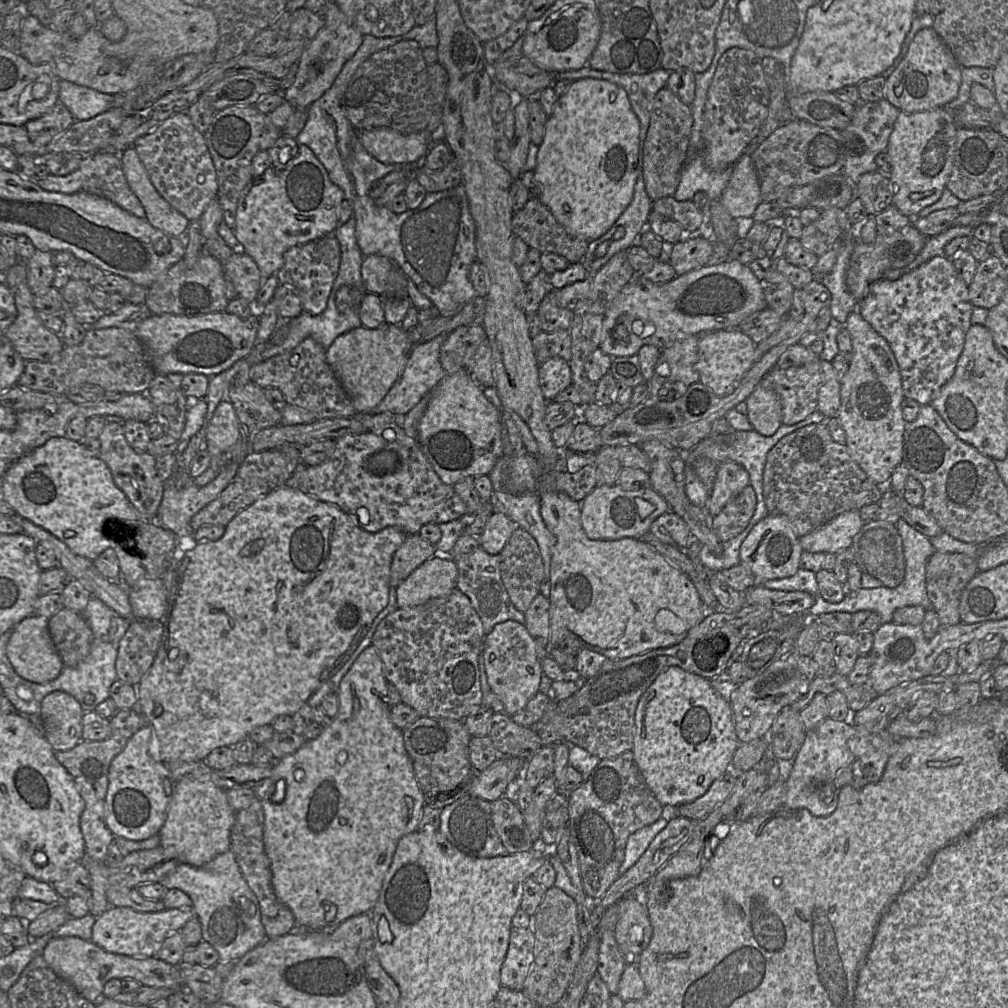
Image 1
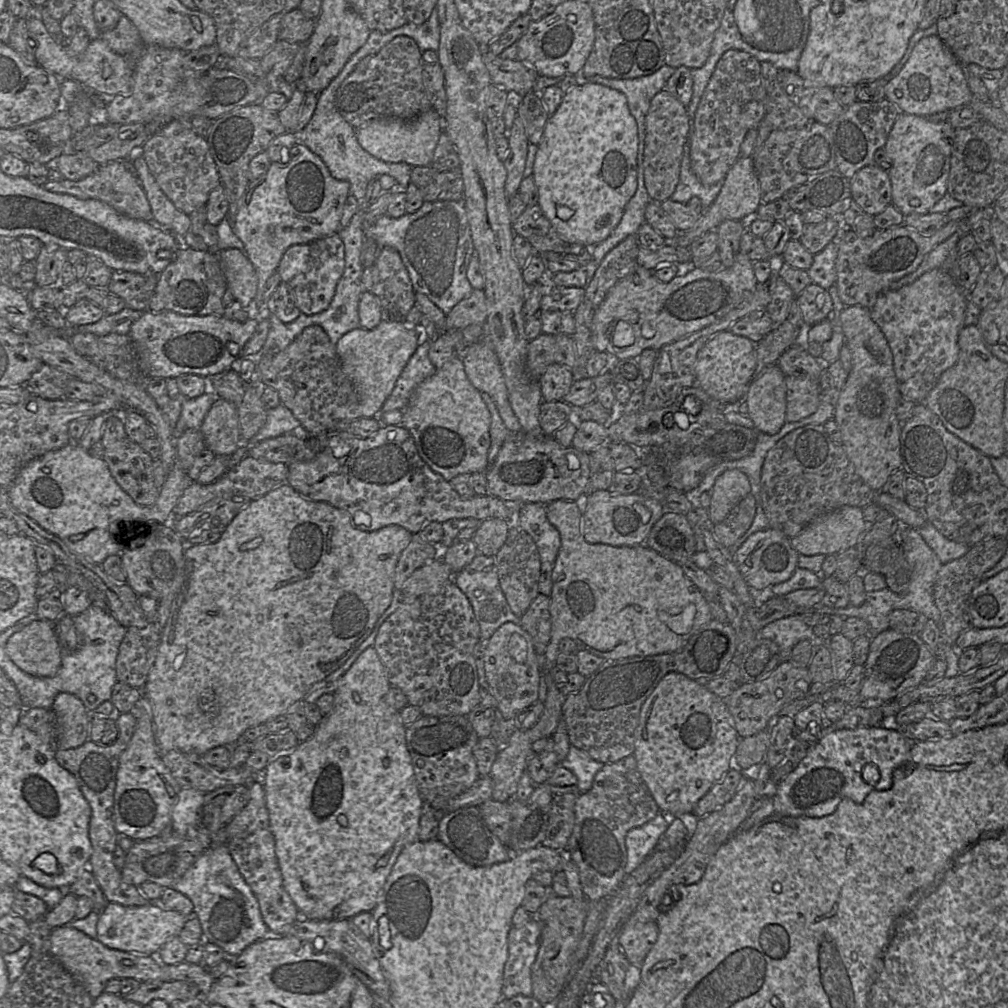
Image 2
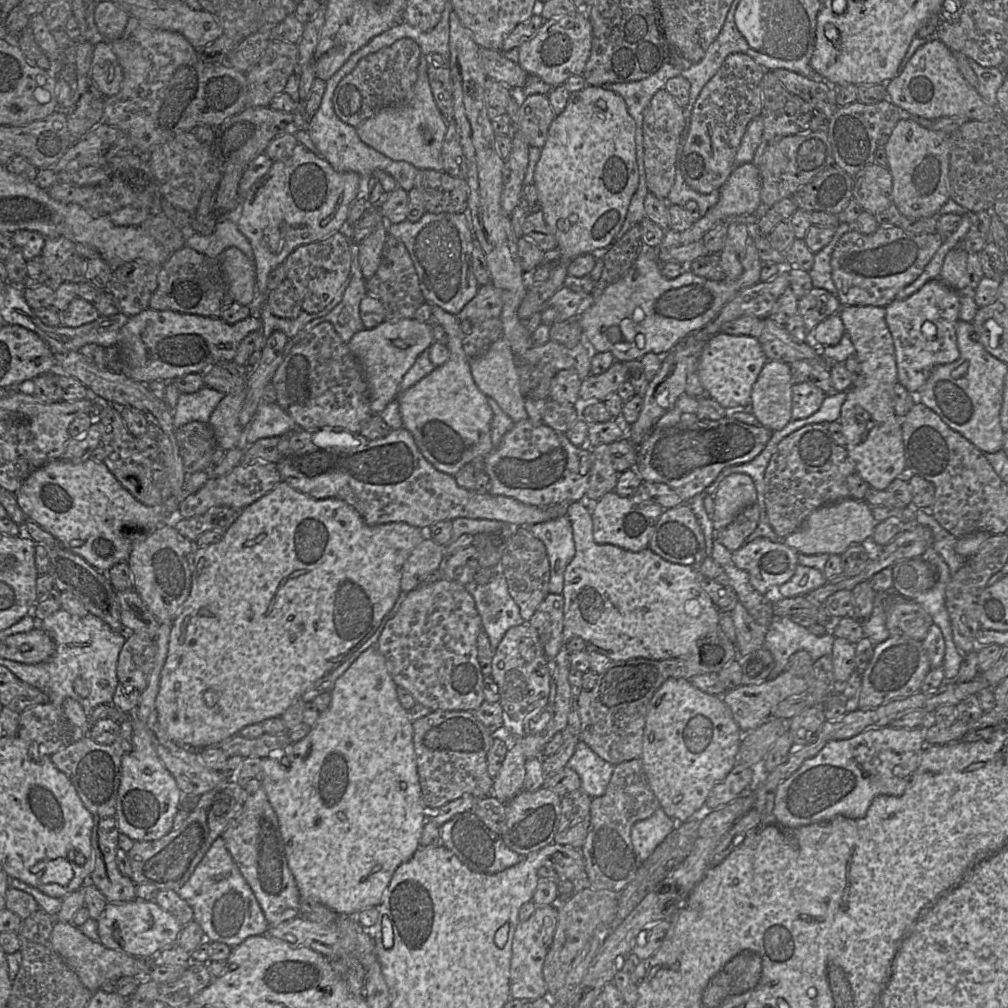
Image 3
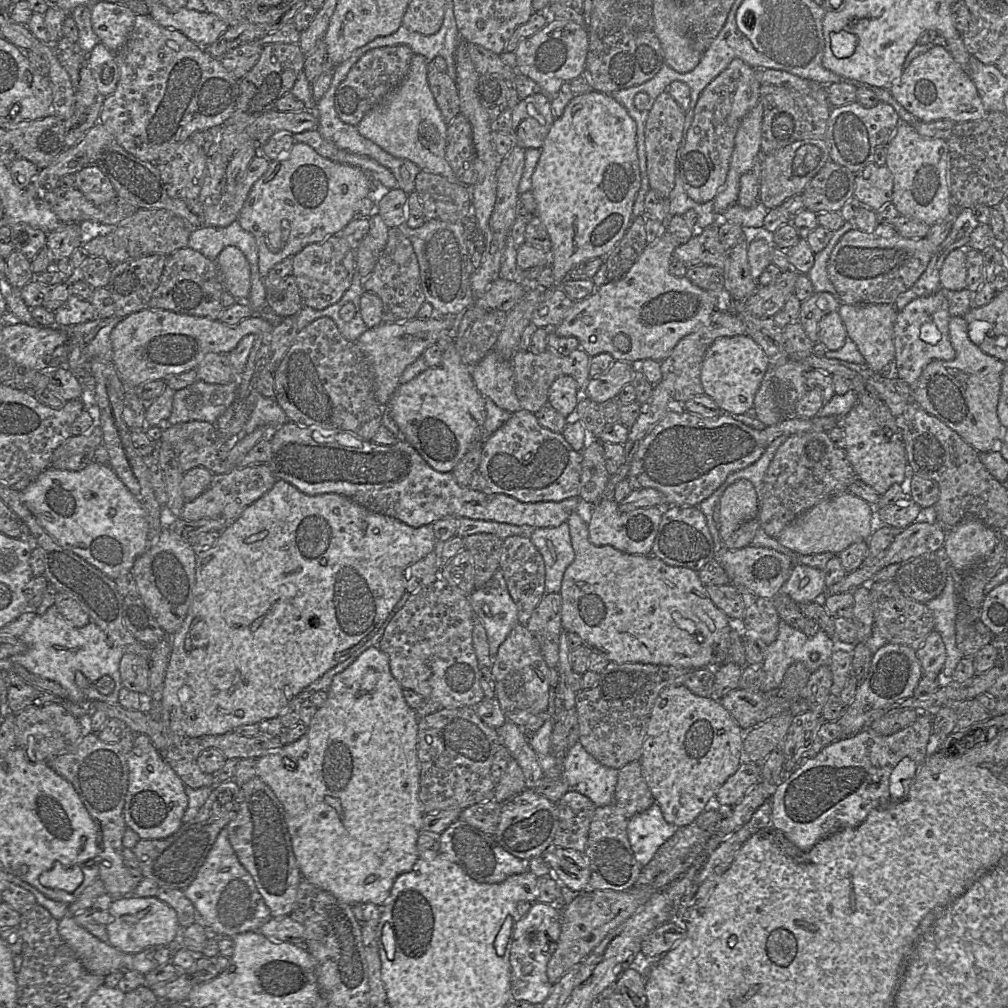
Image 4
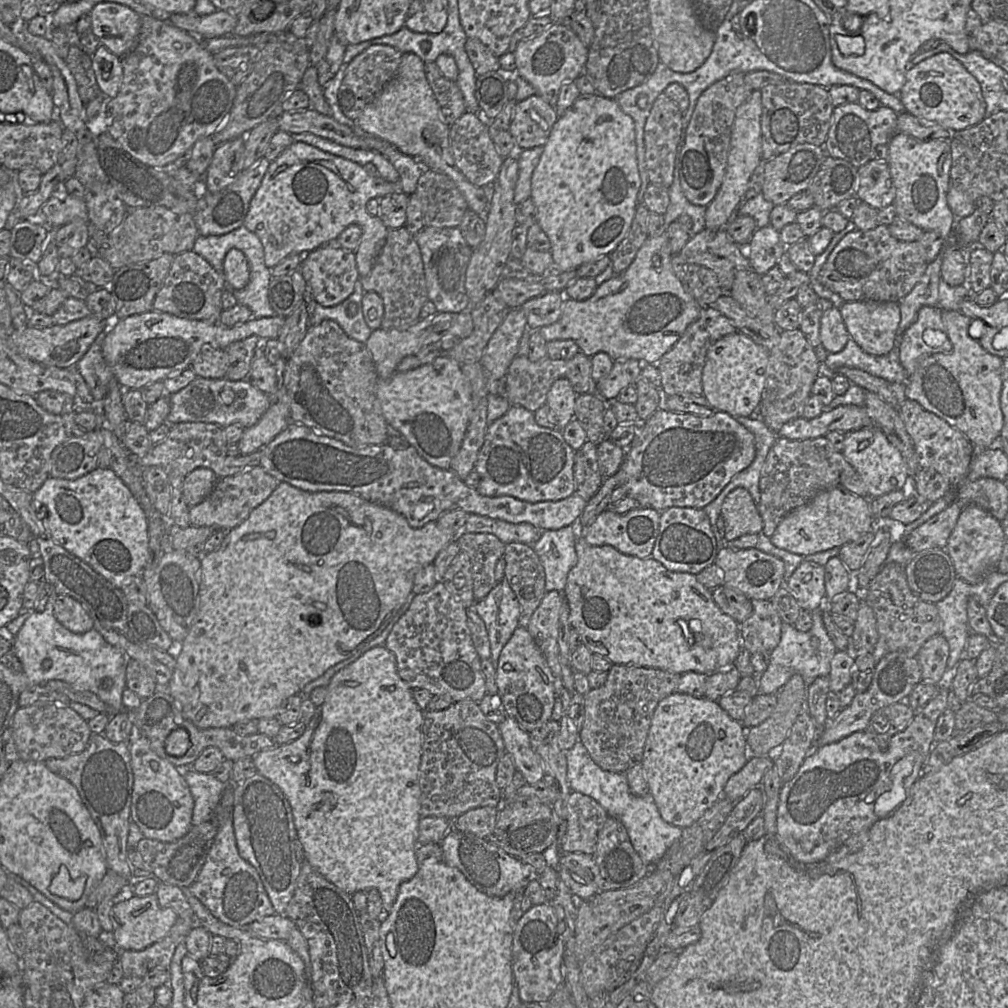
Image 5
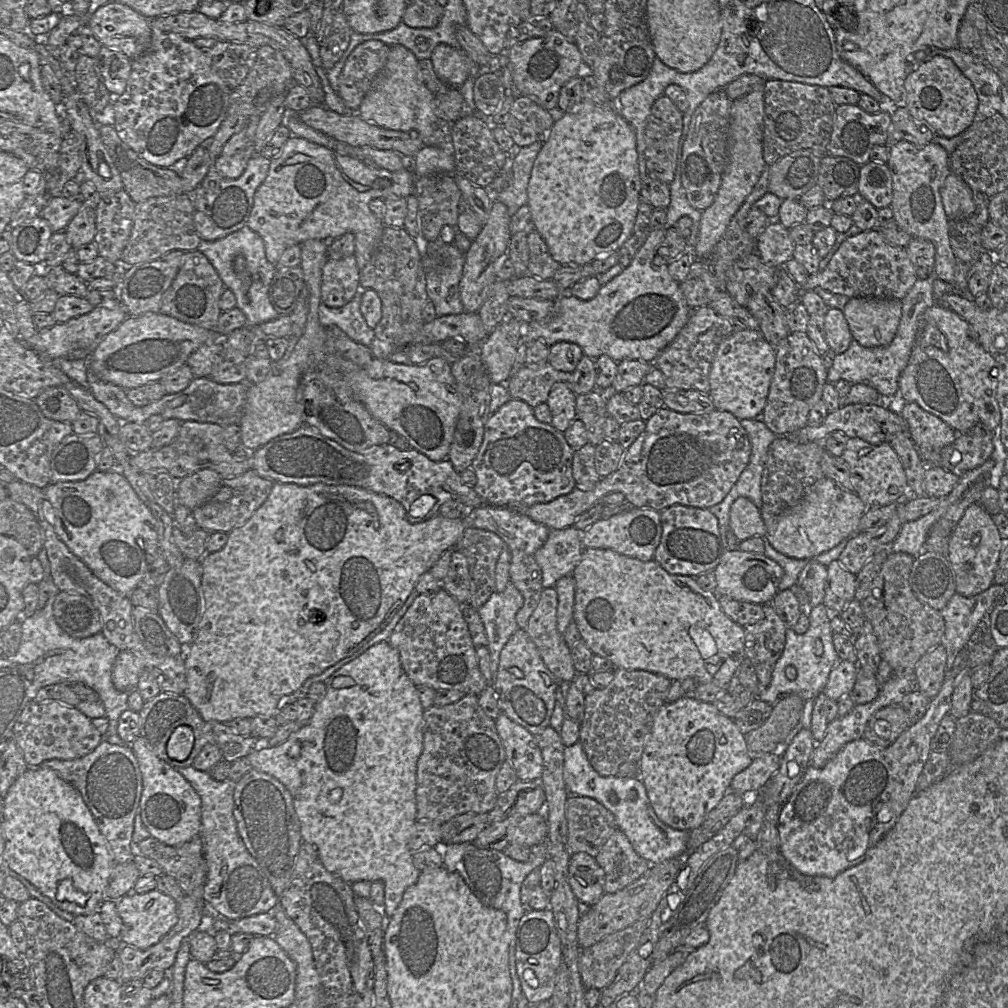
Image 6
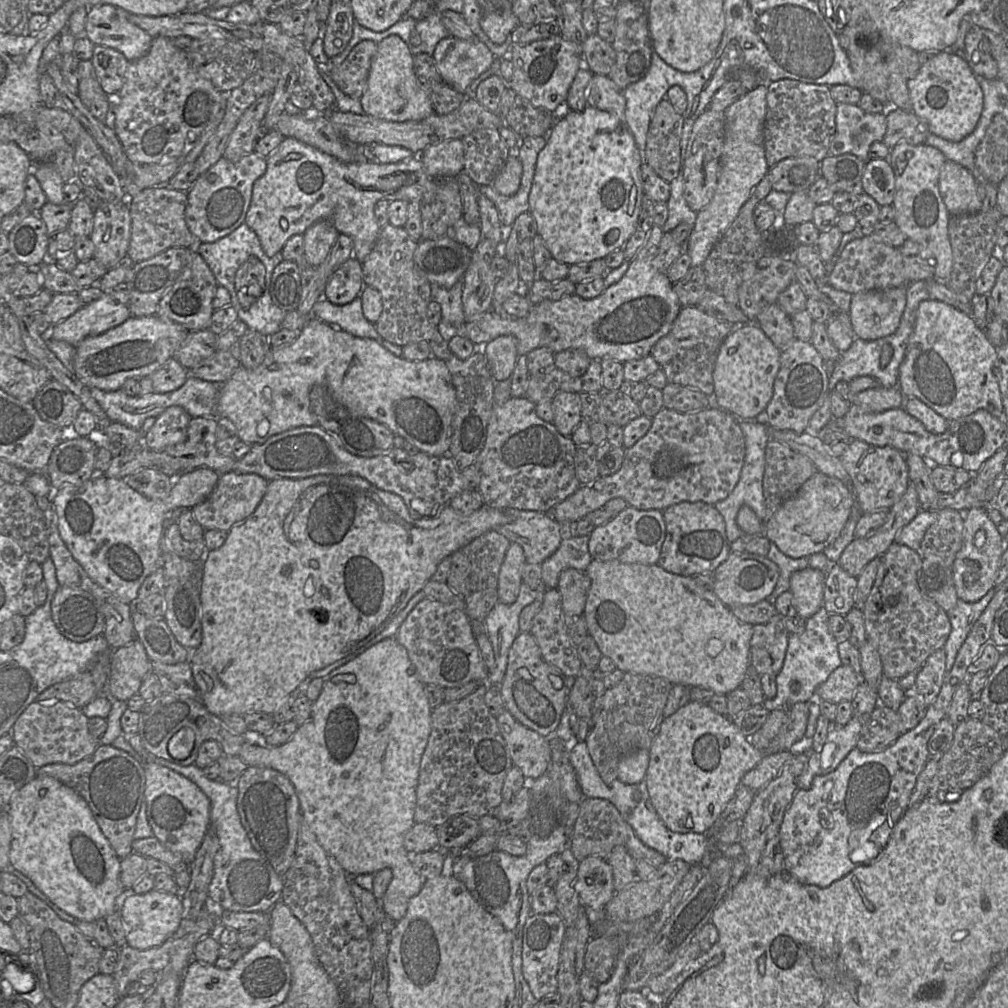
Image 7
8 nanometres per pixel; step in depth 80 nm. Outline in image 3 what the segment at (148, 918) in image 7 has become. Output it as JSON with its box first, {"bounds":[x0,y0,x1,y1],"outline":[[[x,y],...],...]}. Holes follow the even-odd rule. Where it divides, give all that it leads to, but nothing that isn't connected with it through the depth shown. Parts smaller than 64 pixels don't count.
{"bounds":[98,899,182,960],"outline":[[[141,899],[108,903],[98,920],[98,933],[102,945],[148,960],[153,960],[165,947],[176,944],[182,928],[178,920],[155,901]]]}

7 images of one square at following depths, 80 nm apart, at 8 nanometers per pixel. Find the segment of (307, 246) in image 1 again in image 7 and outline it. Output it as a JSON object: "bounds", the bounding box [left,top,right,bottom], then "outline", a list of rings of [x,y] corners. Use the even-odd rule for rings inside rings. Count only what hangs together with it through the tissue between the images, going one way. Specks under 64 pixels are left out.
{"bounds":[324,256,364,305],"outline":[[[352,256],[331,275],[325,287],[324,298],[335,305],[348,304],[364,286],[362,264]]]}

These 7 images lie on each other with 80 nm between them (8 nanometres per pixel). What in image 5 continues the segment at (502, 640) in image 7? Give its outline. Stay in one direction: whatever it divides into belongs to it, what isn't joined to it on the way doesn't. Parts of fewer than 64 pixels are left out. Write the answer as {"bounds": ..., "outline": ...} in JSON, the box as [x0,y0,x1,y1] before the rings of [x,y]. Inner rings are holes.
{"bounds":[473,578,520,669],"outline":[[[504,578],[495,585],[484,599],[475,602],[473,608],[485,623],[490,641],[490,660],[496,669],[502,648],[519,626],[520,604],[508,581]]]}

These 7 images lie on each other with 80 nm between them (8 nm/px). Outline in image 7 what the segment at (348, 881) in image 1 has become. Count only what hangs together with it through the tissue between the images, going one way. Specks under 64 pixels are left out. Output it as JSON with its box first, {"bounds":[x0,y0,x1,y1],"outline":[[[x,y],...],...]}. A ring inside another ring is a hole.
{"bounds":[239,637,432,922],"outline":[[[395,637],[383,639],[370,646],[352,661],[330,672],[324,679],[322,691],[318,699],[312,704],[311,717],[303,725],[298,727],[288,742],[280,746],[259,746],[246,742],[241,748],[239,757],[248,766],[269,767],[283,773],[290,779],[299,799],[303,819],[315,834],[319,844],[338,861],[349,876],[355,877],[360,874],[375,874],[384,868],[390,868],[392,870],[393,877],[381,899],[381,906],[387,917],[394,922],[398,922],[405,916],[409,900],[421,891],[425,881],[415,871],[411,862],[411,854],[404,846],[405,834],[415,824],[414,813],[417,803],[416,790],[420,762],[431,732],[432,709],[425,693],[425,685],[419,680],[415,667],[408,657],[407,650]]]}

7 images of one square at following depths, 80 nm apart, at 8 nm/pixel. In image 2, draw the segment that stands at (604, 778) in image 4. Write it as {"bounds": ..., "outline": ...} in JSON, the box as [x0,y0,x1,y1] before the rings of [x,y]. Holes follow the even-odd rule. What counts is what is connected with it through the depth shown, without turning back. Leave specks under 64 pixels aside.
{"bounds":[560,745,604,793],"outline":[[[570,745],[569,752],[560,765],[576,776],[578,793],[586,793],[591,789],[596,773],[604,764],[594,760],[583,750]]]}

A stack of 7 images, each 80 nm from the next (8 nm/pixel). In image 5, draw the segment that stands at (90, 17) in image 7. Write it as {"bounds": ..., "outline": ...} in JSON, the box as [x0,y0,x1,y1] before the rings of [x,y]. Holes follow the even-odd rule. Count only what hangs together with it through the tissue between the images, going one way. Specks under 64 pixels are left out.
{"bounds":[89,2,141,58],"outline":[[[101,2],[93,7],[89,15],[92,32],[100,45],[119,58],[135,49],[141,29],[141,16],[134,10],[115,2]]]}

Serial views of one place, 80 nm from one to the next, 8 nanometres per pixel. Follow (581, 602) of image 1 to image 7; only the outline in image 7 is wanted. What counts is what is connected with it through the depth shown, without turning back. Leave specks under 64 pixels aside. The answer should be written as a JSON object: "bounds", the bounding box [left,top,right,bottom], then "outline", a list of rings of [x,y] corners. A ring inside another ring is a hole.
{"bounds":[583,559,753,695],"outline":[[[593,559],[584,572],[591,581],[583,611],[587,632],[594,638],[602,656],[610,658],[615,664],[616,669],[624,673],[656,676],[667,680],[672,685],[681,684],[687,687],[700,687],[721,695],[727,695],[741,686],[746,671],[750,667],[750,640],[753,634],[753,625],[737,619],[731,610],[712,591],[700,588],[694,582],[693,577],[670,573],[658,564],[627,564],[617,560],[601,561]]]}

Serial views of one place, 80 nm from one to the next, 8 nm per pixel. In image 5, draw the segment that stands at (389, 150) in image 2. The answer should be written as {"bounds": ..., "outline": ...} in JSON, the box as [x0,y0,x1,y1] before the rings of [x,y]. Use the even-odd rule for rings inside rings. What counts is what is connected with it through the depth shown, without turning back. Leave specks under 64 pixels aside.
{"bounds":[355,53,489,217],"outline":[[[403,53],[396,75],[378,97],[355,121],[366,133],[383,139],[405,155],[411,156],[426,169],[449,176],[463,194],[469,208],[485,217],[489,202],[485,190],[478,187],[457,168],[450,146],[450,126],[441,117],[441,110],[425,75],[425,62],[414,53]]]}

